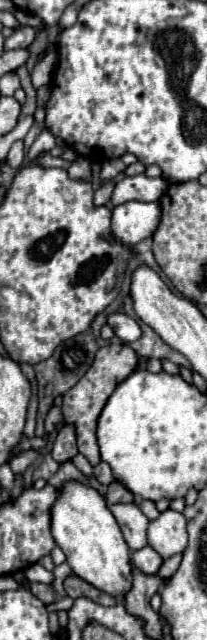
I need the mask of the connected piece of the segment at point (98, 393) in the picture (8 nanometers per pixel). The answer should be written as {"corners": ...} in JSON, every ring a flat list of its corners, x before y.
{"corners":[[106,345,96,353,96,359,92,367,86,371,86,375,72,387,68,393,64,393,62,399,62,415,64,423,76,427,76,441,78,441,78,451,92,463,100,463,100,449,96,443,96,423,100,417,100,411,104,409,108,397,114,393,116,385,122,383,136,367,138,367,140,355,128,347,128,345]]}

